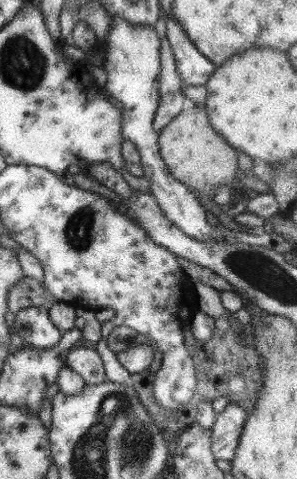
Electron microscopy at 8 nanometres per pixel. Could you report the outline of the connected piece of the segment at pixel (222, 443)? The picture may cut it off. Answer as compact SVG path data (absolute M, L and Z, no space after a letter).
M229 402L223 413L218 413L211 426L210 452L215 459L230 460L238 446L246 412Z

